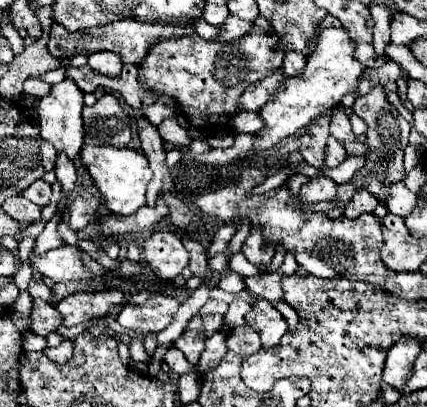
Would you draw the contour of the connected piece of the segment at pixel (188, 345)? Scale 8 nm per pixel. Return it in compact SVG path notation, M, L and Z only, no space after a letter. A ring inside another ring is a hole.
M193 317L191 321L189 321L189 325L187 325L187 331L175 341L175 347L179 347L183 353L185 353L185 357L187 357L187 361L189 363L193 363L193 365L197 365L197 361L199 361L199 355L201 355L201 351L203 351L203 347L205 347L205 341L197 335L199 331L201 331L201 317Z

